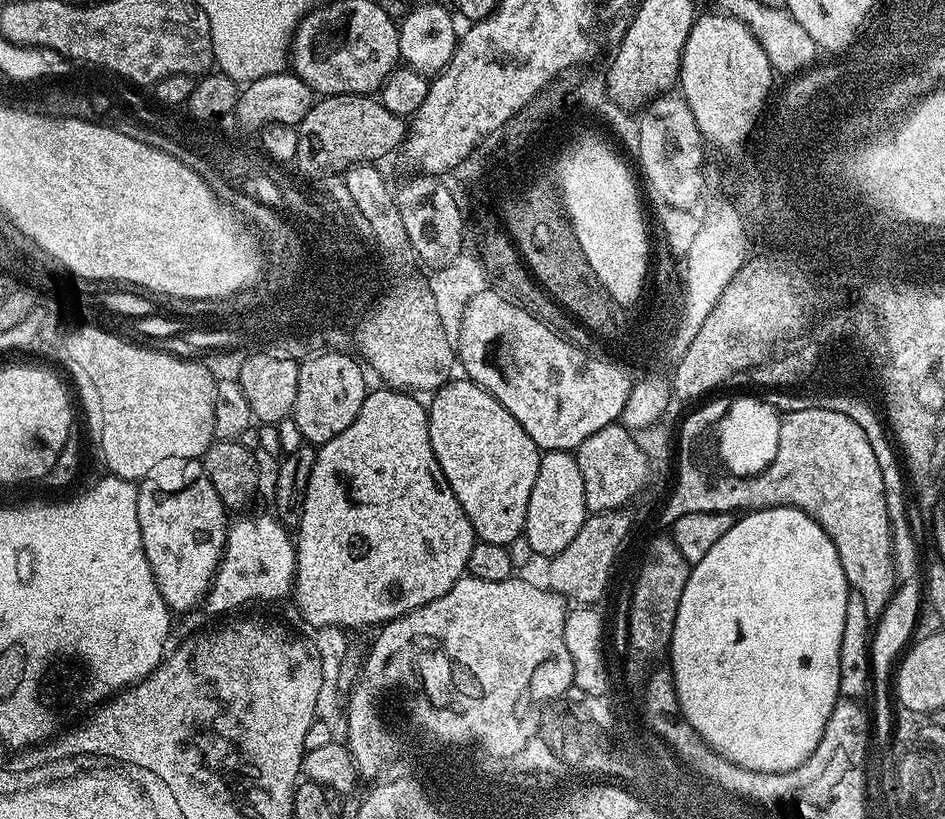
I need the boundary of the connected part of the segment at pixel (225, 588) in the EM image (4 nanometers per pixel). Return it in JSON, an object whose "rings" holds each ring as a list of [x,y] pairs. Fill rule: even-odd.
{"rings":[[[271,515],[260,516],[257,520],[240,520],[231,525],[228,530],[228,537],[224,543],[224,554],[220,557],[220,566],[216,569],[216,575],[214,577],[214,583],[211,588],[208,589],[208,595],[206,597],[206,605],[212,612],[228,612],[224,614],[232,614],[235,608],[240,608],[243,604],[248,604],[251,600],[280,600],[283,596],[287,597],[292,590],[292,581],[296,576],[296,546],[293,537],[289,534],[289,531],[280,523],[279,520],[273,518]]]}

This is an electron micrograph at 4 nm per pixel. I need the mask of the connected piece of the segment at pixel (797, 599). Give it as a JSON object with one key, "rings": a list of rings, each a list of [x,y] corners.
{"rings":[[[757,508],[741,515],[714,546],[706,553],[702,562],[691,565],[686,582],[686,590],[682,590],[682,598],[676,607],[674,634],[670,649],[670,667],[674,686],[680,703],[680,713],[688,719],[688,724],[704,744],[723,759],[736,763],[750,773],[766,772],[769,774],[787,774],[792,772],[806,758],[816,755],[822,730],[834,710],[840,694],[840,643],[842,642],[842,626],[846,622],[846,602],[849,594],[848,579],[842,570],[842,562],[838,558],[838,550],[832,539],[802,510],[797,508]]]}

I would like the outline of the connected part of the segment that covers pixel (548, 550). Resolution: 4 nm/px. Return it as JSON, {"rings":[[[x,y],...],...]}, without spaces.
{"rings":[[[544,452],[538,466],[538,478],[534,478],[534,490],[530,490],[530,502],[526,506],[526,522],[523,535],[530,542],[537,557],[553,558],[574,541],[578,530],[590,515],[586,506],[586,490],[582,490],[582,474],[578,471],[578,462],[572,452]]]}

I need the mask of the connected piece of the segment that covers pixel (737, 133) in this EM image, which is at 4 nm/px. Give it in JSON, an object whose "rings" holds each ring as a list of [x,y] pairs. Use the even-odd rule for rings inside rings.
{"rings":[[[727,14],[716,16],[701,15],[693,24],[686,38],[686,46],[680,63],[679,91],[694,114],[694,122],[698,122],[700,135],[709,145],[722,144],[728,146],[732,142],[744,141],[747,127],[752,127],[752,115],[761,115],[769,103],[768,91],[772,88],[774,73],[770,60],[766,58],[762,48],[744,24]]]}

